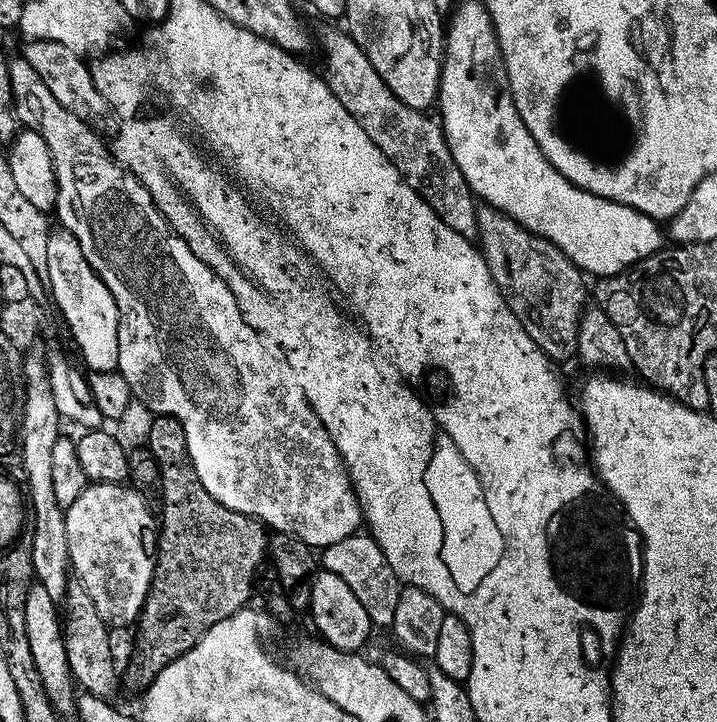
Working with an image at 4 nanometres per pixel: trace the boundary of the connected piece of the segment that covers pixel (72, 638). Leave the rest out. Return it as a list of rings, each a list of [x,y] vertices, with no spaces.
[[[79,582],[71,583],[64,599],[64,645],[71,674],[75,683],[91,696],[109,699],[114,688],[120,684],[118,668],[112,658],[110,630],[98,616],[98,612]]]

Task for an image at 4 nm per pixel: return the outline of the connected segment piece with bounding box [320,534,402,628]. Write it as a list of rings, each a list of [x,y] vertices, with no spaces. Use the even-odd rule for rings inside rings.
[[[371,535],[347,536],[341,542],[332,543],[321,551],[320,564],[325,571],[341,578],[357,595],[358,602],[365,607],[366,614],[369,614],[375,627],[391,627],[402,584],[392,571],[386,556],[382,554],[381,547]]]

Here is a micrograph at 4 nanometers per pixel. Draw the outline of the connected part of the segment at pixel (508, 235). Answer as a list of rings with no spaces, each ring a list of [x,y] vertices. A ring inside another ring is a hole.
[[[477,207],[476,236],[480,252],[502,298],[522,323],[526,334],[550,360],[559,363],[573,359],[578,351],[579,322],[586,302],[585,277],[576,263],[566,258],[558,246],[526,230],[514,222],[514,218],[496,208]]]

